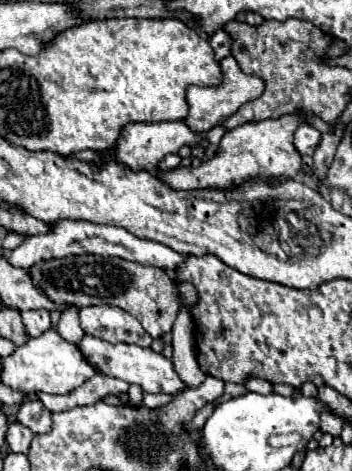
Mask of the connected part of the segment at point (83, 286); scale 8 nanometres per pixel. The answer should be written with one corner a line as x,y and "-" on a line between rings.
94,254
68,256
68,258
38,262
32,268
28,268
28,274
34,286
42,288
42,292
52,302
74,308
86,308
98,304
118,306
128,314
134,314
152,338
170,334
172,324
182,308
182,298
178,294
178,288
164,270
156,270
154,266
140,266
138,262
128,262
122,258
104,258

